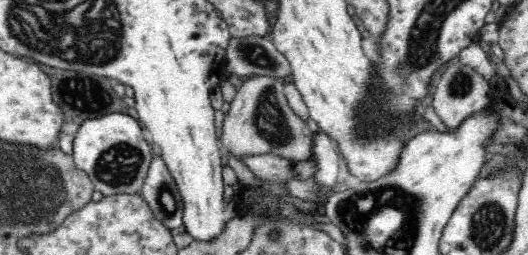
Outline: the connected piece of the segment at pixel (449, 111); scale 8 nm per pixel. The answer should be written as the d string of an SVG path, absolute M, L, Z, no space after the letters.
M457 59L449 60L447 69L443 71L435 93L433 93L432 105L439 116L439 119L449 129L457 129L463 125L463 121L467 121L469 117L473 117L474 113L485 110L490 105L490 82L485 80L475 69L457 63Z

